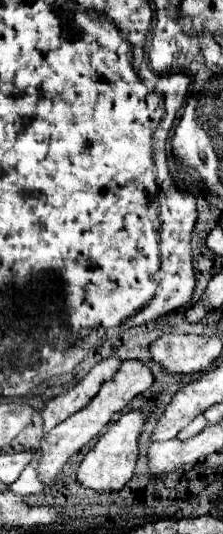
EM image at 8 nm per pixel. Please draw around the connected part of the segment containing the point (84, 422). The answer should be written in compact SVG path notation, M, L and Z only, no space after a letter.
M125 360L121 364L121 370L115 374L115 378L111 378L109 382L105 382L101 386L101 390L97 392L97 396L89 402L89 406L85 406L83 410L75 412L73 416L69 416L65 422L61 422L59 426L55 426L49 434L45 434L41 448L43 448L43 456L39 460L39 480L49 486L53 484L59 474L63 464L67 462L67 458L75 452L79 452L91 438L95 438L97 434L103 432L103 426L107 426L111 422L111 418L115 416L115 412L123 412L123 408L137 396L143 394L145 390L149 390L155 382L155 376L151 372L151 368L141 362L141 360Z

